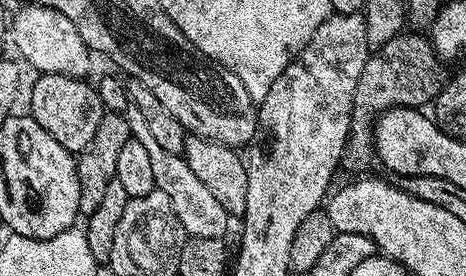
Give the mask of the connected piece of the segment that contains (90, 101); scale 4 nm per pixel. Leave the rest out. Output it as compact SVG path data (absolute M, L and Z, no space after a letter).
M39 74L37 78L30 91L28 113L41 127L48 129L48 133L52 133L52 137L56 137L64 149L80 153L88 141L92 141L104 114L97 90L91 84L89 87L86 79L73 79L67 75Z

